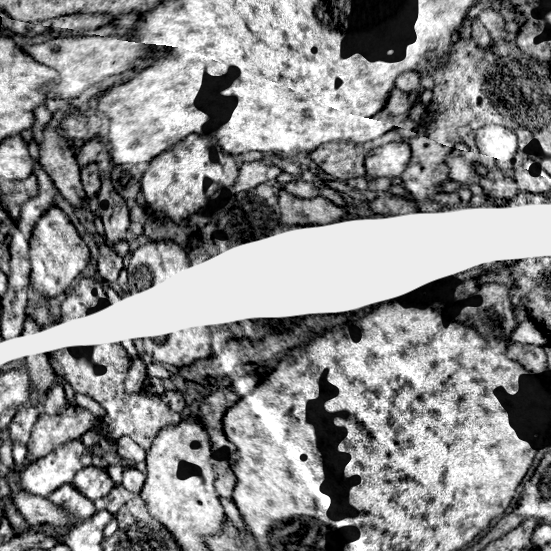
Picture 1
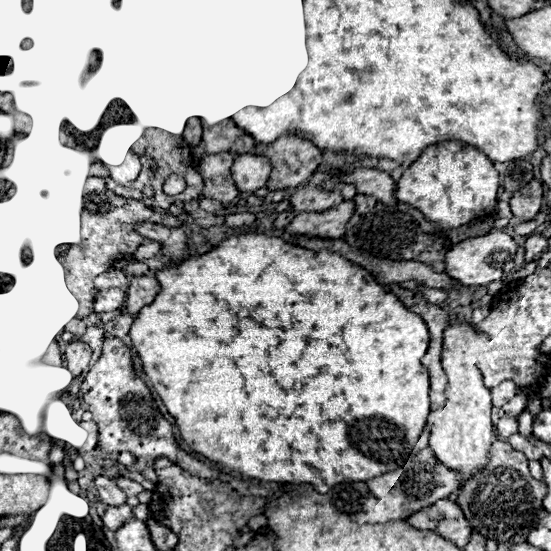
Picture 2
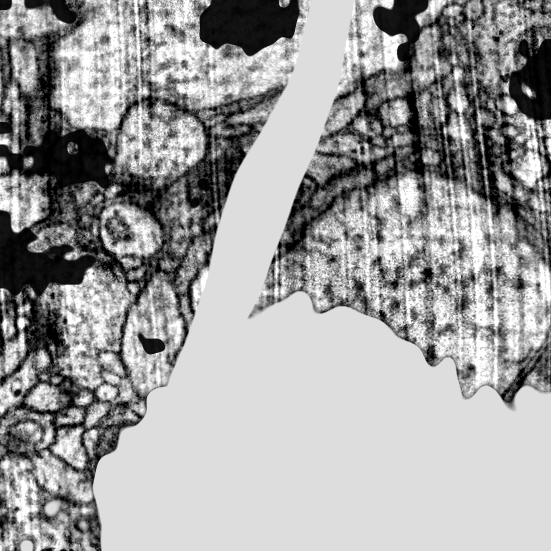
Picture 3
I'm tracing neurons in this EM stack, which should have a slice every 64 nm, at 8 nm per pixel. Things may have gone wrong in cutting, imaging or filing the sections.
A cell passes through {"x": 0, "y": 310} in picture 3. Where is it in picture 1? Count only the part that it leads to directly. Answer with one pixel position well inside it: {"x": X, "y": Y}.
{"x": 20, "y": 428}

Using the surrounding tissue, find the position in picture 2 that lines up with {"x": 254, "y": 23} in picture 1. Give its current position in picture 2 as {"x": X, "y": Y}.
{"x": 373, "y": 15}

